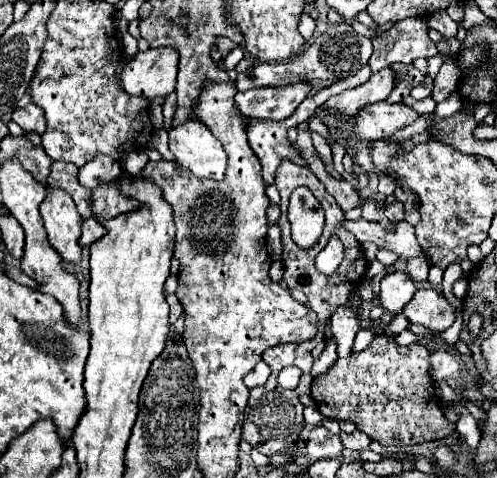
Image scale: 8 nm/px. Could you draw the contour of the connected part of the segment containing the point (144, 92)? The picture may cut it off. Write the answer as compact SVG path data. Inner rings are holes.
M150 48L138 52L122 72L122 88L130 96L158 98L174 92L178 74L176 48Z

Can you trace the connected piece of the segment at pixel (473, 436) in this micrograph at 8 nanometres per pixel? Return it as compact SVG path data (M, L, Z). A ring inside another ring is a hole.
M452 402L454 410L460 414L460 420L456 422L456 430L458 434L464 438L464 442L470 446L470 448L476 448L478 442L480 442L480 430L476 426L476 420L472 418L472 414L460 404L460 402Z

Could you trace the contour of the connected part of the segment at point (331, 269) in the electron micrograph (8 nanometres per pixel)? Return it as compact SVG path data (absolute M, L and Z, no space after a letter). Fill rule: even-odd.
M334 234L326 247L316 256L315 265L323 274L331 275L337 270L342 260L343 251L337 249L337 236Z

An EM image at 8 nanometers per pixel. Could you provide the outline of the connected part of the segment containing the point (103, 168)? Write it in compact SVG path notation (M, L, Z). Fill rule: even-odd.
M98 154L94 156L94 160L86 162L80 170L78 170L78 180L82 186L86 188L96 188L112 178L118 178L122 174L122 168L118 168L118 160Z

